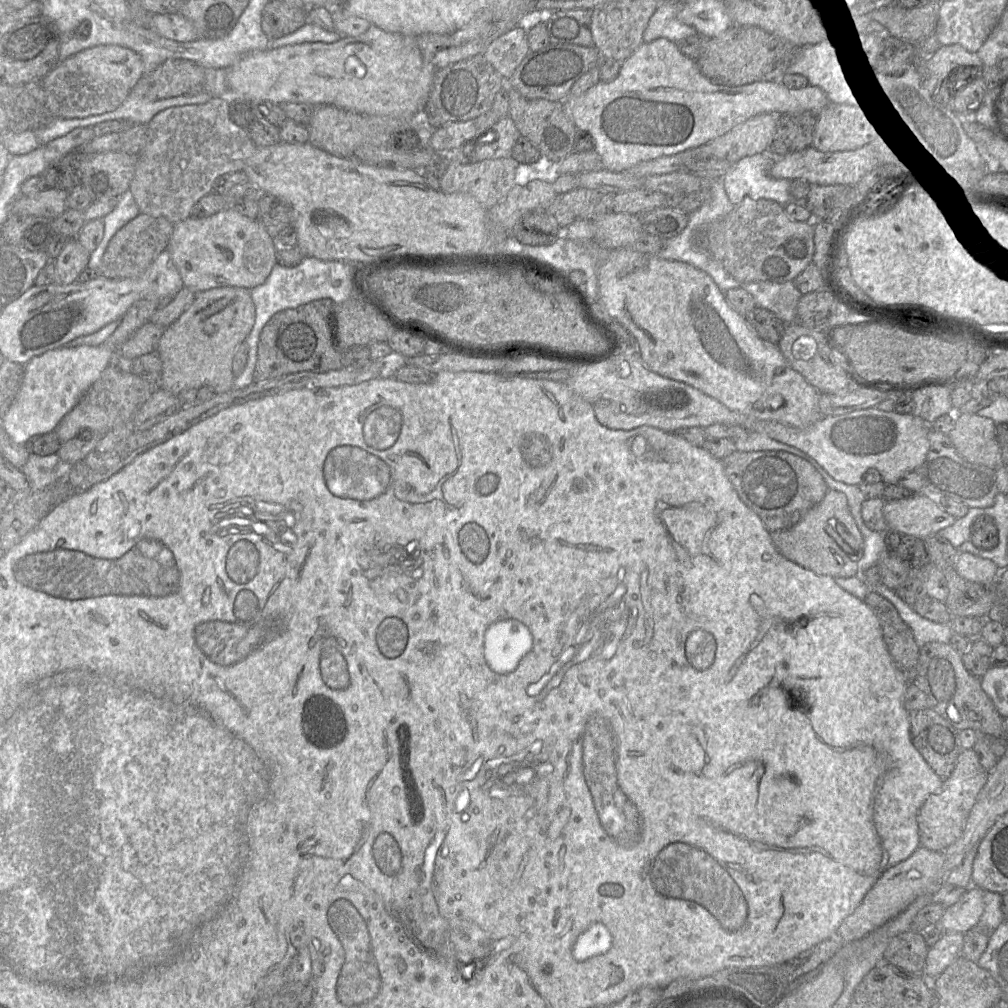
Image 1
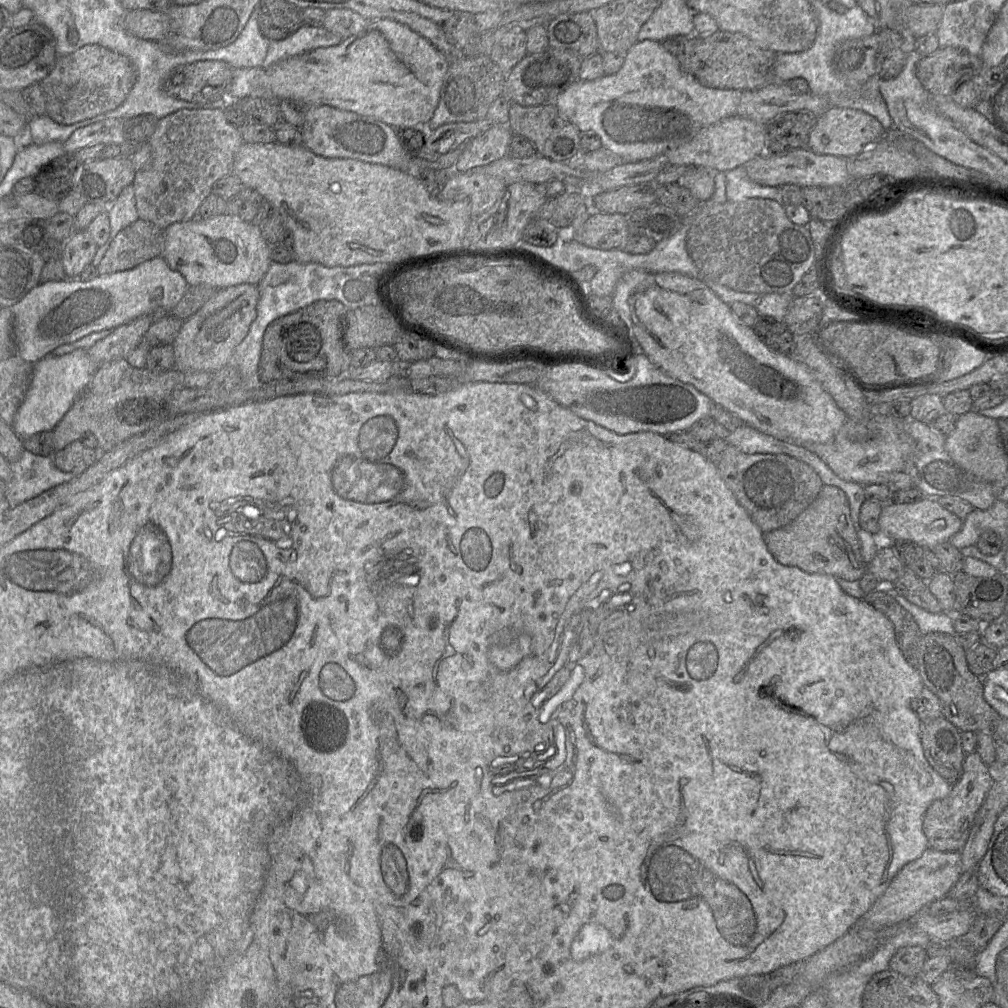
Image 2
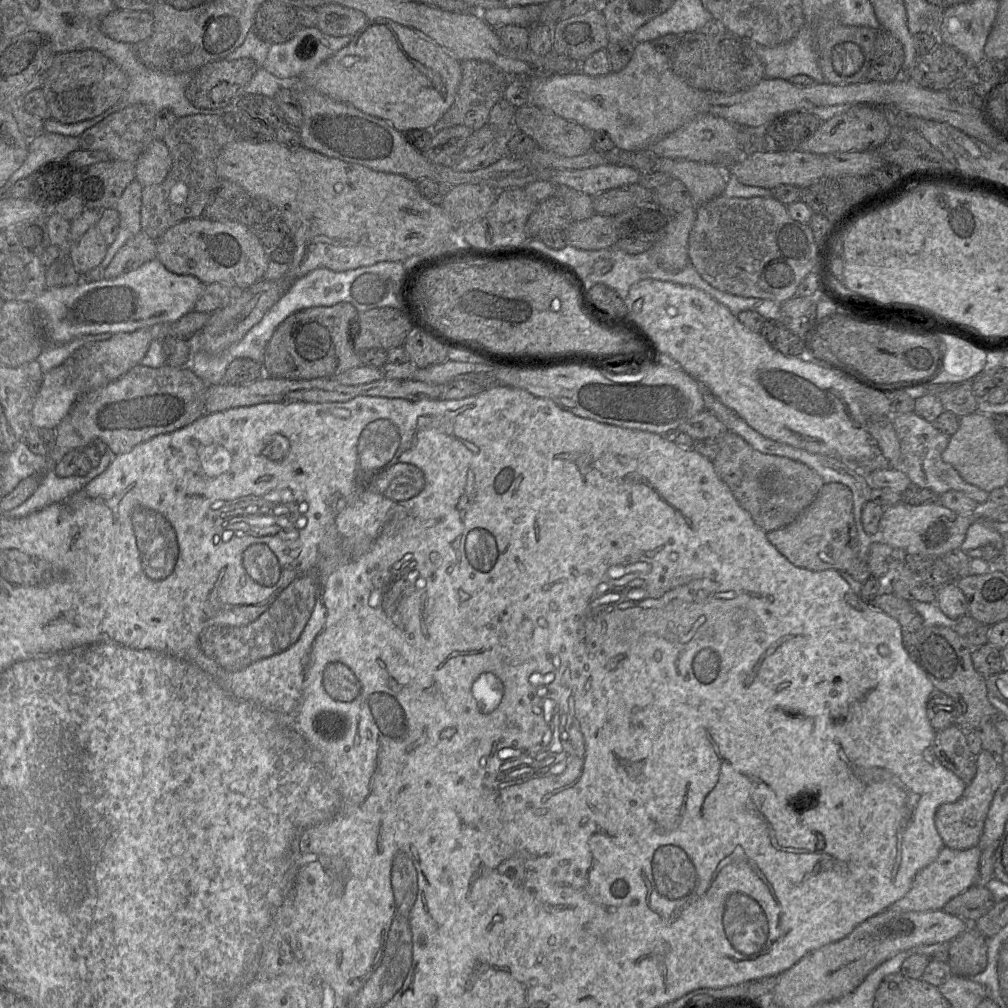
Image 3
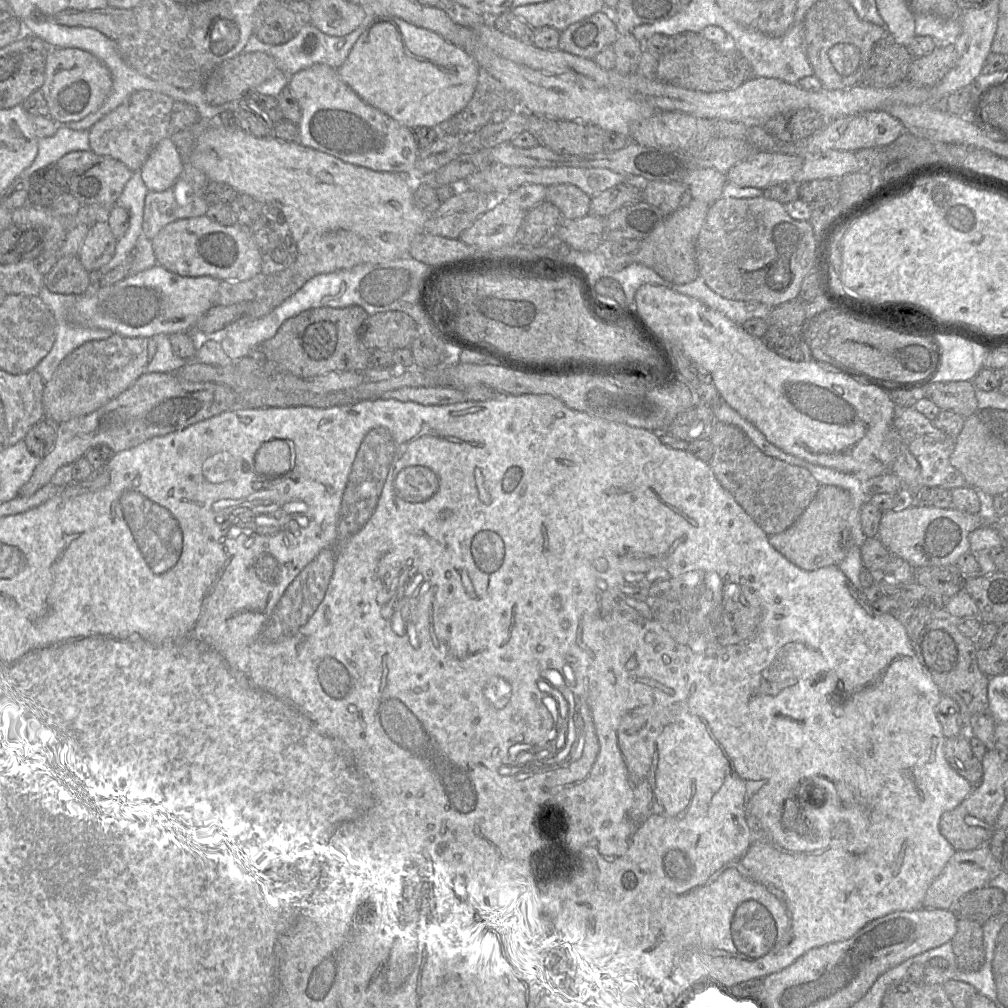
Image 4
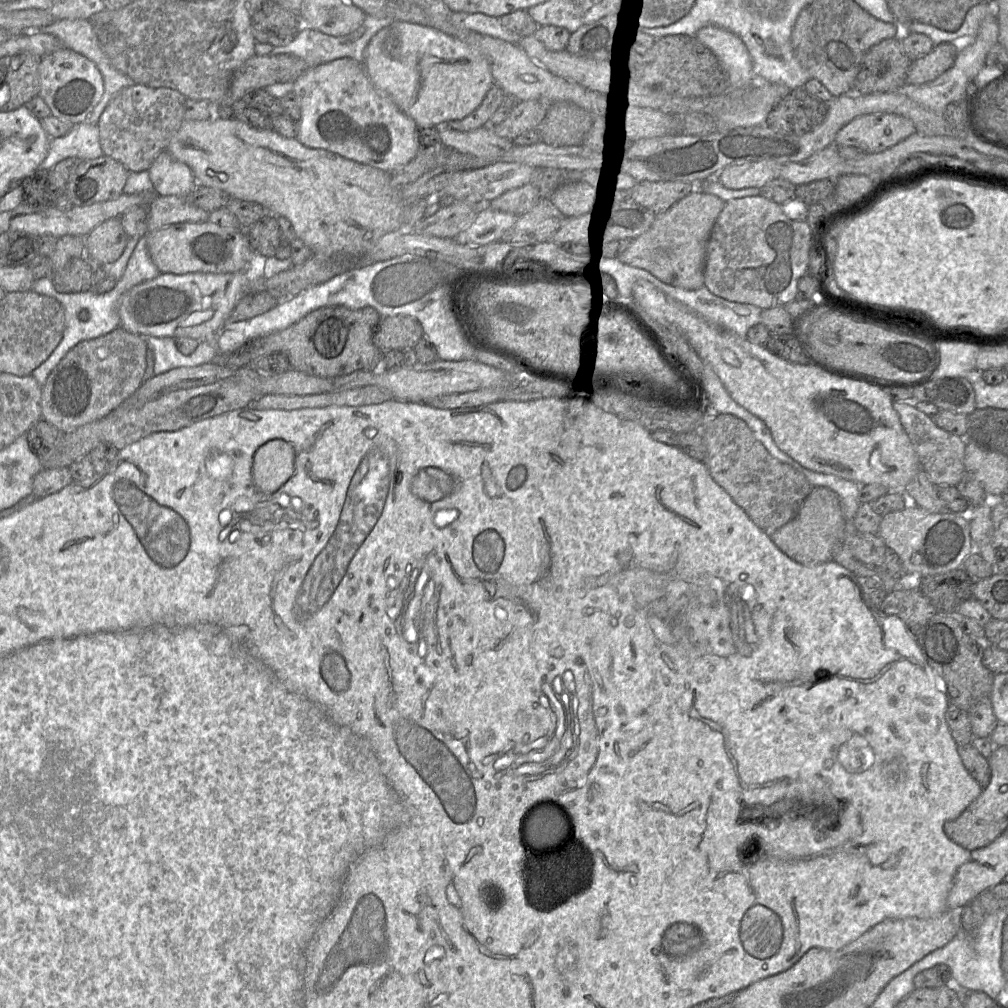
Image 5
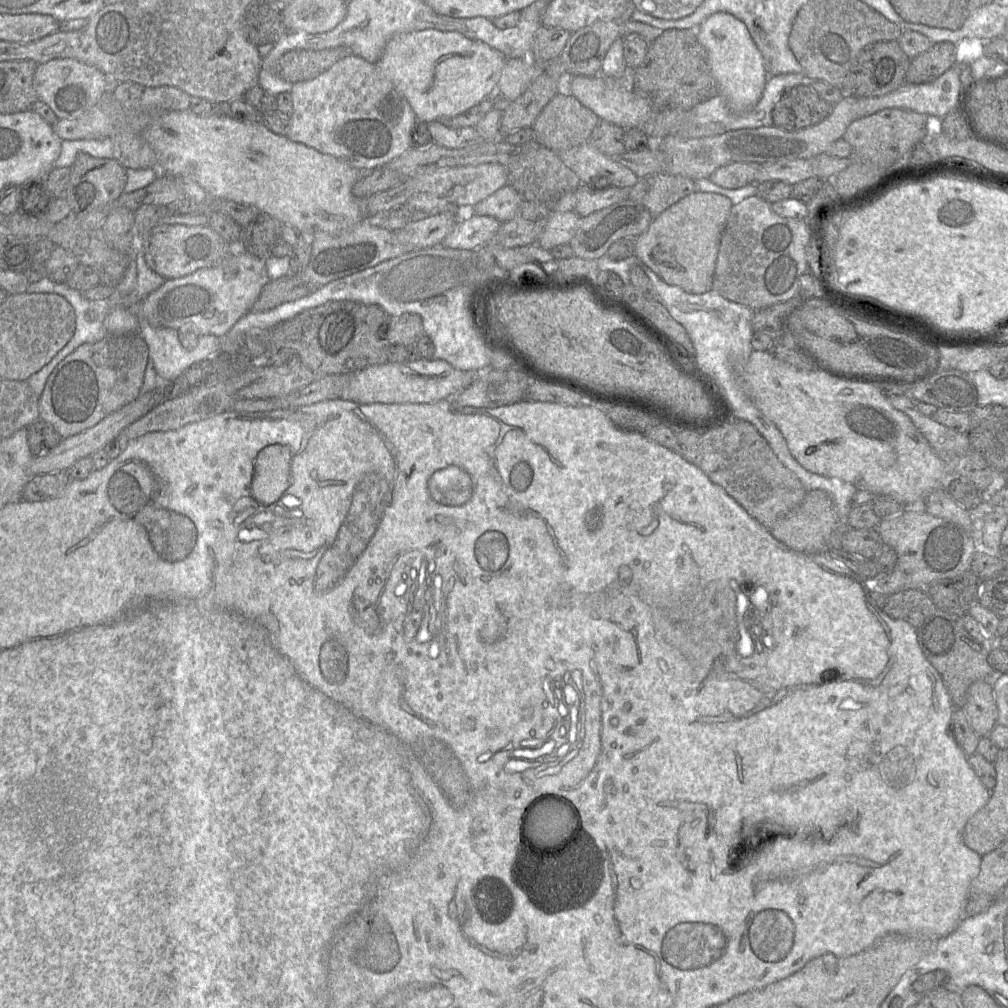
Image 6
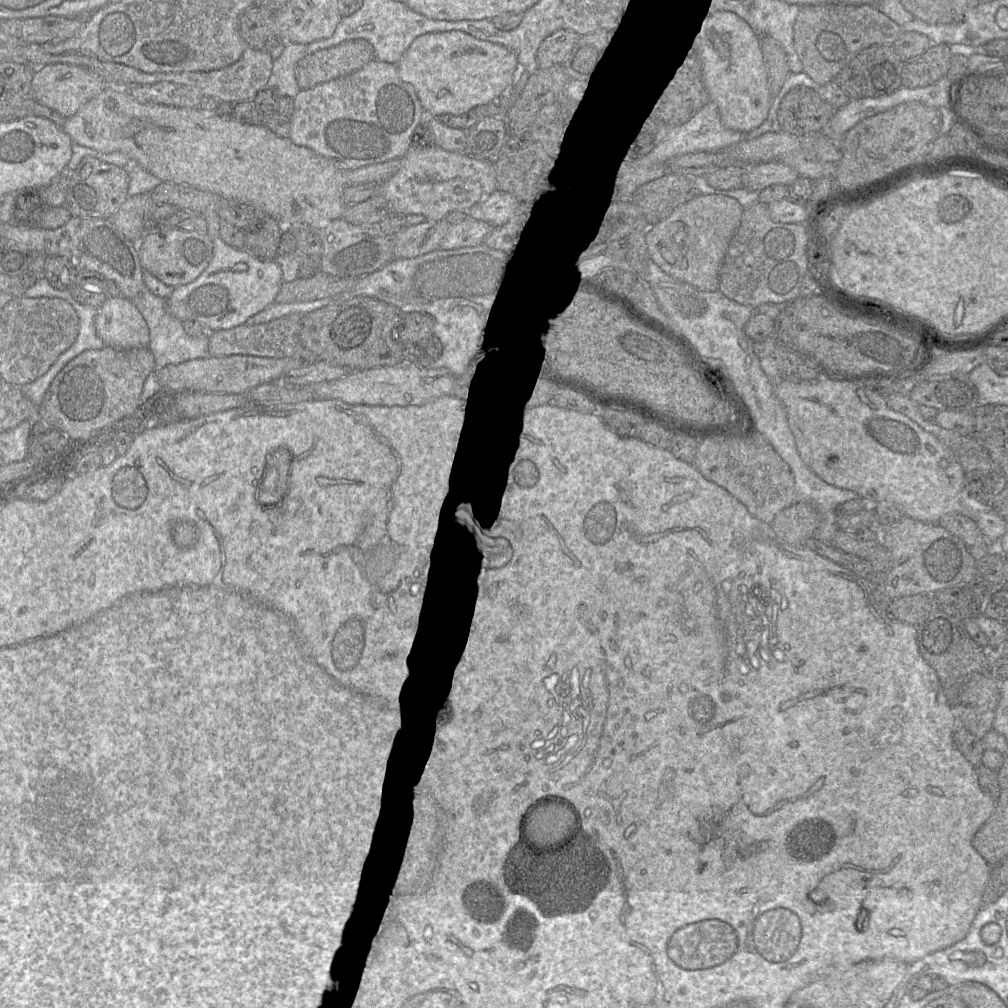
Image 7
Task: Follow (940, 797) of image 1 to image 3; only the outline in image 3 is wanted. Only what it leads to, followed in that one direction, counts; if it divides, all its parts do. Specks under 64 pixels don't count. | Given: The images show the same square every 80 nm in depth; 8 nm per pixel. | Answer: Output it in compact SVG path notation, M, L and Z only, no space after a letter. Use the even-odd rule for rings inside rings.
M982 750L976 756L976 763L976 775L963 795L954 803L940 805L935 813L936 829L947 848L966 850L978 846L993 797L1005 780L1007 771L998 756Z

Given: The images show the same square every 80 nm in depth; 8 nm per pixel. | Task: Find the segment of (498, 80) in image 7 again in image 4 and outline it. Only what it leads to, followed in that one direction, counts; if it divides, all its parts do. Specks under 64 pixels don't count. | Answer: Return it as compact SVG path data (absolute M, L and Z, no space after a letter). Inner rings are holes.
M368 15L367 27L353 45L338 74L363 101L410 129L437 127L465 108L471 100L480 66L462 47L436 32L397 17Z

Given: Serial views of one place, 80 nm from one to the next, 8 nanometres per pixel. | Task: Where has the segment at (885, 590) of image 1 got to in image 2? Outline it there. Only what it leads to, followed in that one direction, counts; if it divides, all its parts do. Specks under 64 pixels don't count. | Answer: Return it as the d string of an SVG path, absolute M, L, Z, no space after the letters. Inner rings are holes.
M894 594L894 598L906 611L912 615L922 635L931 632L940 632L949 635L956 634L953 626L953 614L946 612L928 612L912 604L908 601L908 599L899 594Z

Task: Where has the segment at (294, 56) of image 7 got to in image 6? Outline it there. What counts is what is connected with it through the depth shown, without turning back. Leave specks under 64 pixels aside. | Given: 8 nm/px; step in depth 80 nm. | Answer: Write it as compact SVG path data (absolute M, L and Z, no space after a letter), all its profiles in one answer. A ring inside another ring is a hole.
M287 34L274 45L274 48L262 60L258 85L273 96L278 96L283 92L291 92L293 87L293 83L282 79L276 74L276 64L278 60L286 52L304 49L304 47L291 47L285 49L286 45L288 45Z

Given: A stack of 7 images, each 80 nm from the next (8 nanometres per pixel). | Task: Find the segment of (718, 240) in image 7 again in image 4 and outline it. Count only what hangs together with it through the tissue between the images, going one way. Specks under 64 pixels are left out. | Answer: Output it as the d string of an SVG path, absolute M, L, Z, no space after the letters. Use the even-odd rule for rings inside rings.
M692 198L687 206L668 215L652 235L642 240L637 251L614 255L607 260L607 266L611 270L621 270L632 263L639 263L653 269L669 282L675 284L692 282L699 276L696 263L696 242L709 207L708 203Z

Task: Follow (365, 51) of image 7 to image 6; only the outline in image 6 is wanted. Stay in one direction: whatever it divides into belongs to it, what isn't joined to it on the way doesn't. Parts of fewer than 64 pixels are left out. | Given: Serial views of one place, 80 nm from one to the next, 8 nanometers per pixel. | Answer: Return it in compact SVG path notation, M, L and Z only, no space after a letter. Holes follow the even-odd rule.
M348 47L291 50L278 60L276 74L293 84L311 80L340 59L350 55L352 55L352 51Z

